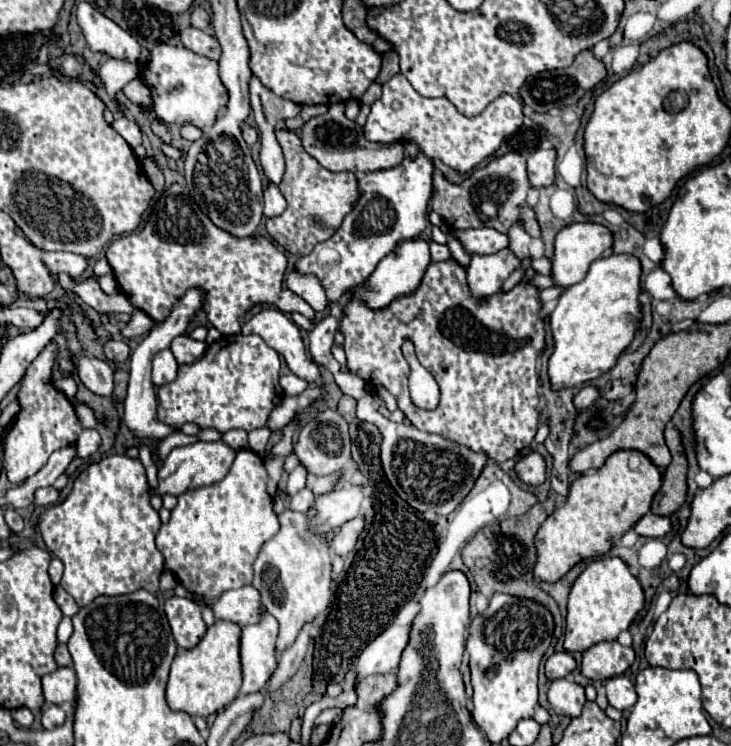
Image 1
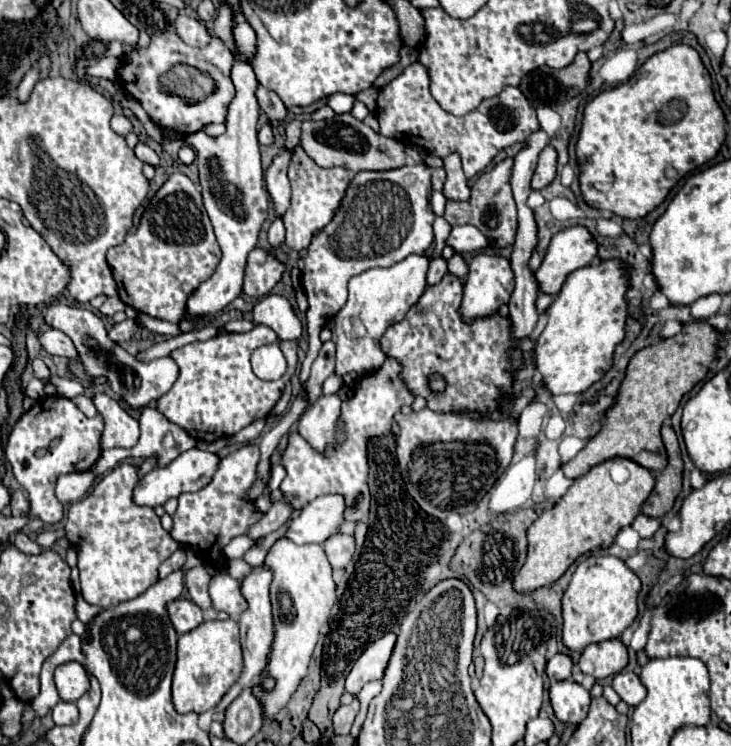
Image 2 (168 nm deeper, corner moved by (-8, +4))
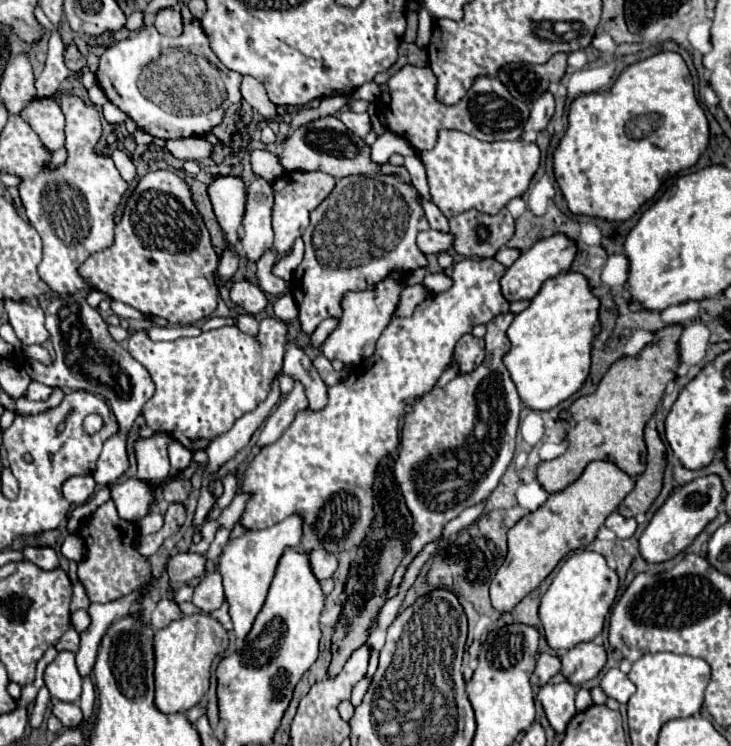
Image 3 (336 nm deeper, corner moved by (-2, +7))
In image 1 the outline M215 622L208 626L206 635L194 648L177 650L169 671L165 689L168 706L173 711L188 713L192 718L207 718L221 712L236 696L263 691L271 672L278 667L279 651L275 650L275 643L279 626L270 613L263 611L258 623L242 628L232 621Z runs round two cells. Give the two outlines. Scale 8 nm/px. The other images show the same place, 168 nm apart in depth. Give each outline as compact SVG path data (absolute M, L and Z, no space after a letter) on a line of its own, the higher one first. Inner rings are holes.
M267 611L262 612L258 623L242 627L239 643L243 673L243 683L239 691L241 696L263 691L270 680L271 672L278 667L279 651L275 650L278 632L276 618Z
M216 620L208 626L200 643L190 650L178 649L171 664L165 689L168 706L173 711L183 711L190 717L207 718L217 714L239 696L243 683L242 663L239 658L239 643L242 628L232 621Z

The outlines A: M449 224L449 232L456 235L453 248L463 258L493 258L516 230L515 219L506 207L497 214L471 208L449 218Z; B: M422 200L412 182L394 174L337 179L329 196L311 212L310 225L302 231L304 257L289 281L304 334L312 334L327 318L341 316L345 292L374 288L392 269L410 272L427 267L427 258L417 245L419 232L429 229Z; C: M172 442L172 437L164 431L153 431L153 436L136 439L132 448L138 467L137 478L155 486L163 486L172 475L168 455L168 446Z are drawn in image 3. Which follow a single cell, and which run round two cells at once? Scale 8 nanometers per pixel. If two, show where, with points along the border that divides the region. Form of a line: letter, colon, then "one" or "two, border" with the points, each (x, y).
A: one
B: one
C: one

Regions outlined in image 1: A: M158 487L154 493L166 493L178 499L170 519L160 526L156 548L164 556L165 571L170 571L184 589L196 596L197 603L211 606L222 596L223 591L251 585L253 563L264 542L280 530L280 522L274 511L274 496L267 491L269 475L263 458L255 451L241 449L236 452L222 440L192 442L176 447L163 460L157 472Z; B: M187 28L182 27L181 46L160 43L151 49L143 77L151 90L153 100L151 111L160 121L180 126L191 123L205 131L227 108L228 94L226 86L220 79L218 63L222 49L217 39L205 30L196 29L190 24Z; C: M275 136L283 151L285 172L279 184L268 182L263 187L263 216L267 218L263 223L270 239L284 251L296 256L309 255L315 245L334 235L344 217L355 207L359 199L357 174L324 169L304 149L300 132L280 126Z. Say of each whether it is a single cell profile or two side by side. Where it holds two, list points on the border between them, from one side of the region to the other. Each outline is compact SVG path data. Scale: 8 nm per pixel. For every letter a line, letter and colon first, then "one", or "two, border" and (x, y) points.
A: two, border (237, 452), (229, 470), (222, 478), (216, 482), (190, 488), (177, 498)
B: two, border (182, 46), (212, 58), (217, 62)
C: two, border (279, 184), (279, 190), (283, 194), (286, 206), (279, 214), (267, 218)

